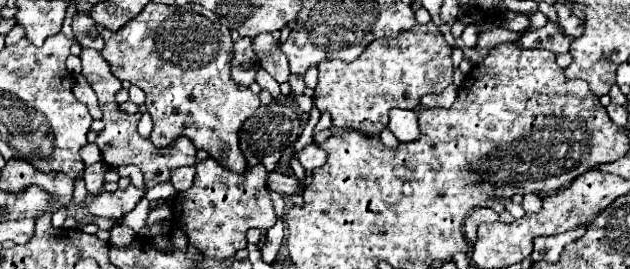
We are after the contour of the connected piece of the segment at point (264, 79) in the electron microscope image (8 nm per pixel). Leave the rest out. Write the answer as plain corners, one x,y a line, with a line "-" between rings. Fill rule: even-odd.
258,70
258,74
256,74
256,82
260,84
260,88
264,88
264,90
268,90
270,94
272,94
272,98
278,98
280,96
280,84
266,72
266,70

